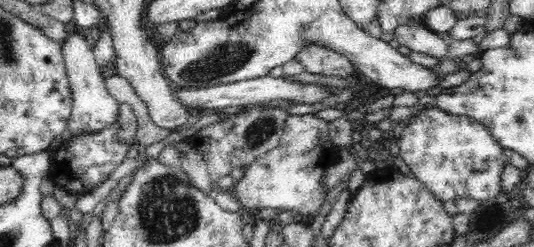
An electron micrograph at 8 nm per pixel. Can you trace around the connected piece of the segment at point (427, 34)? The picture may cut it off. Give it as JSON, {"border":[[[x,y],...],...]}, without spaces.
{"border":[[[422,17],[412,20],[412,24],[398,26],[394,34],[399,46],[406,46],[411,51],[436,57],[440,61],[448,58],[449,43],[438,36],[438,33],[432,32],[425,25]]]}

